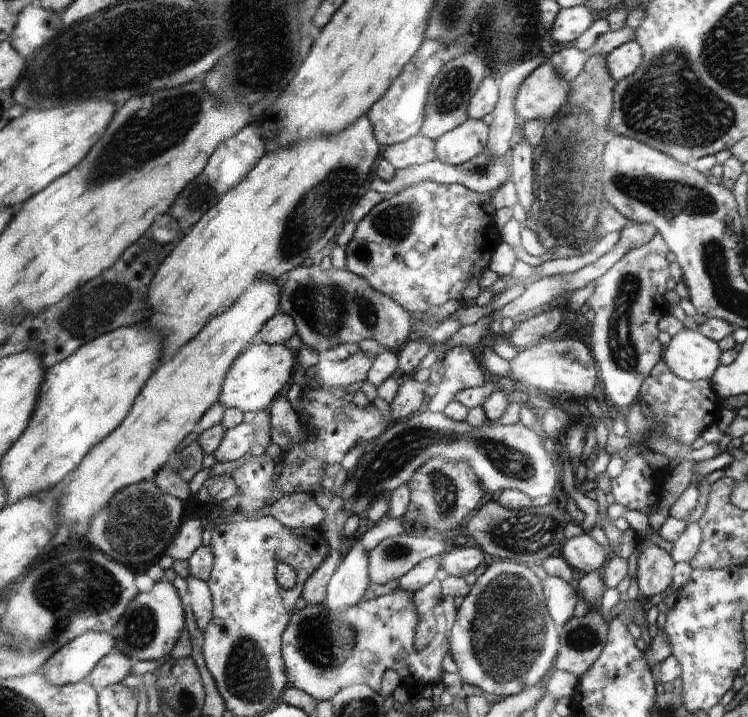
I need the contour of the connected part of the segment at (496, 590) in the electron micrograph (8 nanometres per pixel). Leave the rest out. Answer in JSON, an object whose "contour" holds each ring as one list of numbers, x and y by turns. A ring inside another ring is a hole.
{"contour":[[500,559,487,566,486,572,476,580,462,601,458,614,452,612,452,634,448,640,452,642,452,658,458,664,462,682,478,686,490,694,490,699,496,700,498,696,511,697,530,686,536,686,546,672,550,672,548,668,559,656,561,643,552,624,555,619,551,618,546,596,542,596,542,592,543,582,522,563]]}

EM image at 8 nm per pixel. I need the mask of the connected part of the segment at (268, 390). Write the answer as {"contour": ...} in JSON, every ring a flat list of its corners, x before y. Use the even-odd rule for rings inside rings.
{"contour":[[252,342,227,375,226,386,223,388,223,394,220,394,220,404,225,408,239,408,244,412,267,410,278,392,282,392,282,388,292,378,292,370,294,356,285,345,270,346]]}

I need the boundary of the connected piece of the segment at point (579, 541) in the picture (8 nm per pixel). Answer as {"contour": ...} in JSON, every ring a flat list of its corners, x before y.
{"contour":[[574,536,564,542,561,556,570,564,571,568,577,568,589,573,596,568,602,568,606,562,606,550,598,548,596,542,590,536]]}

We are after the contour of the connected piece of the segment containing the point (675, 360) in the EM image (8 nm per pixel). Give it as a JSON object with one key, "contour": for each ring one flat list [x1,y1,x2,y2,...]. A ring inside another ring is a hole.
{"contour":[[683,328,664,347,663,359,682,379,708,380,722,364,722,348,700,331]]}

